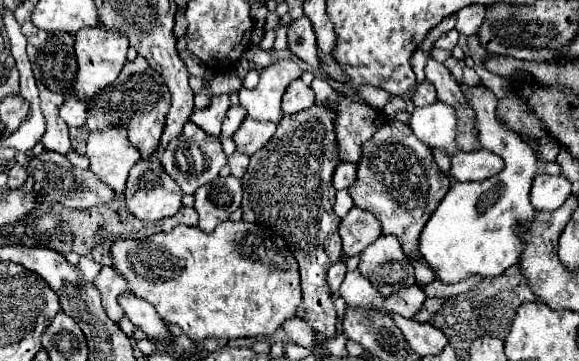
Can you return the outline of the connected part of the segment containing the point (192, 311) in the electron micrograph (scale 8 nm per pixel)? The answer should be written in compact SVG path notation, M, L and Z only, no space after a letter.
M223 221L213 233L203 233L199 227L179 225L171 233L157 233L141 241L119 239L111 247L113 267L131 285L131 291L149 301L163 321L179 325L181 331L193 339L207 337L237 339L237 337L267 337L273 335L283 321L295 317L301 305L299 265L285 241L273 231L247 221Z

